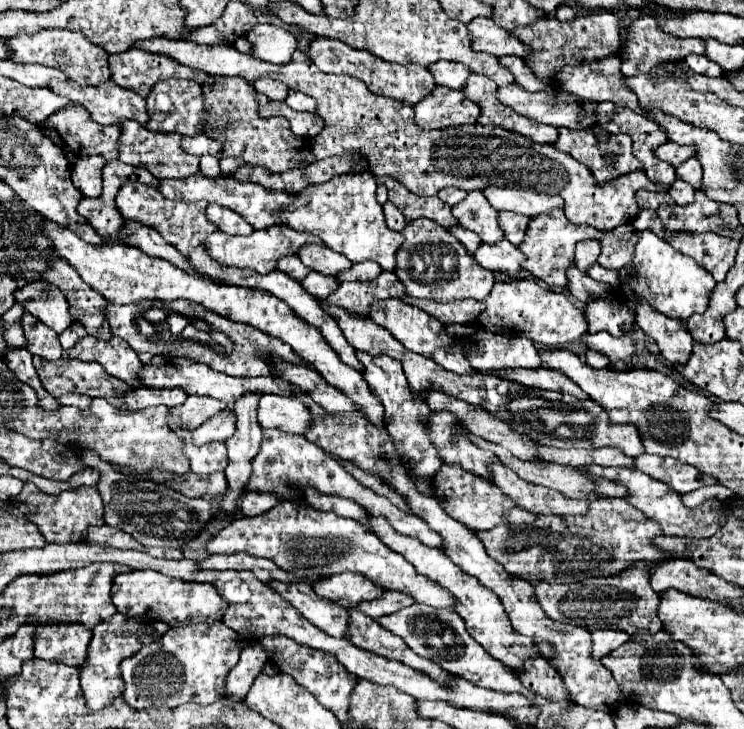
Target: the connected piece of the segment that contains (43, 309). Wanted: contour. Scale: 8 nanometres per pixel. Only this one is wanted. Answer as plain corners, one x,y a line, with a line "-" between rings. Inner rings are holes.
30,282
24,288
18,288
14,298
16,302
22,302
26,312
42,320
58,334
62,334
72,324
66,298
56,286
48,286
48,282

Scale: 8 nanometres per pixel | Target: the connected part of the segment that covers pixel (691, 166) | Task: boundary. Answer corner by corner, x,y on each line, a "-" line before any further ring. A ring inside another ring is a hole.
688,158
686,162
676,166
676,178
682,178
684,182
692,184
696,190
702,184
702,166
696,158

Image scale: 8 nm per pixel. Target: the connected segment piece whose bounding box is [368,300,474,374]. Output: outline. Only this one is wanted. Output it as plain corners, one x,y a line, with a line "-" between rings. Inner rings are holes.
386,300
386,302
372,302
370,304
370,318
384,326
386,330
390,330
390,334
394,334
394,338
398,338
408,350
414,350
416,354
434,358
434,362
438,362
440,366
444,366
450,372
456,374
474,374
470,362
466,360
460,344
446,334
442,322
438,322
434,316
426,314
420,308
414,308
412,304
406,304
402,300

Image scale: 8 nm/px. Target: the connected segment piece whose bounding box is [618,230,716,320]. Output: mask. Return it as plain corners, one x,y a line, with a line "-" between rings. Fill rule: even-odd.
644,230
638,236
636,252
634,252
634,264
628,268
618,270
620,280
630,284
630,288
646,300
652,308
662,312
668,318
688,320
694,312
706,312
710,302
710,292
716,286
716,280
710,272
700,268
690,256
680,254
676,248
672,248
664,238
656,236
650,230

